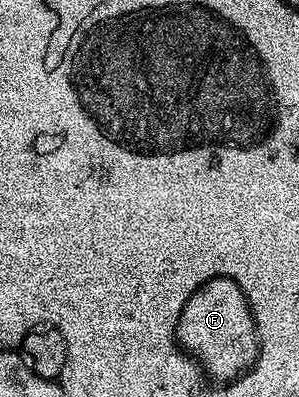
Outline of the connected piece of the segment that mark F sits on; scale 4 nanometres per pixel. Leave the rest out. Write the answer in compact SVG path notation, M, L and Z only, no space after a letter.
M208 279L195 294L190 295L187 305L181 310L177 341L200 364L204 374L213 378L210 380L228 381L245 374L257 359L257 322L249 308L249 298L241 292L240 285L234 279Z

